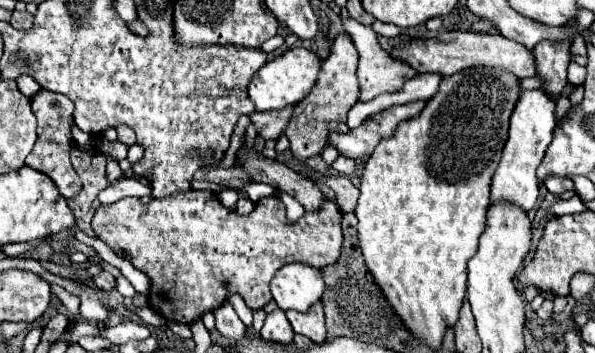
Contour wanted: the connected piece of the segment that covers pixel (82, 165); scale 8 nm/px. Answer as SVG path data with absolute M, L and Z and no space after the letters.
M73 143L71 145L71 163L73 163L73 169L77 171L77 175L81 177L83 187L81 187L81 193L77 197L69 199L67 203L73 211L73 215L77 219L81 219L83 215L89 213L91 203L97 197L97 193L109 185L107 173L105 173L107 159L97 147L91 147L85 151L77 143Z

